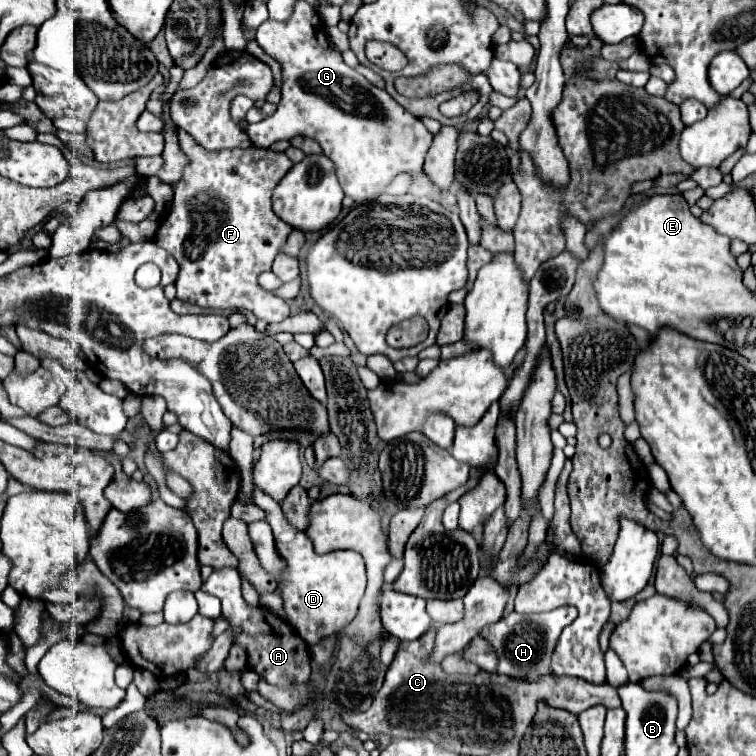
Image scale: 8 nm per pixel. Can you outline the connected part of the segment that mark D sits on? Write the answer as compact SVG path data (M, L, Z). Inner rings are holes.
M254 490L254 501L266 512L266 522L274 532L276 548L288 564L284 572L282 598L290 624L308 644L316 644L316 640L322 640L324 636L330 636L332 632L338 632L340 628L350 624L358 614L358 606L366 588L362 556L352 550L316 554L312 540L306 536L306 532L292 526L284 518L282 508L270 496L262 494L260 490Z

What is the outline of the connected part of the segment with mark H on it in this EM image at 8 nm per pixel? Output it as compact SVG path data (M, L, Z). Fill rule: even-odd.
M564 606L542 614L532 616L520 616L518 612L512 612L504 620L488 626L482 636L490 640L490 644L496 648L498 654L498 674L516 676L516 678L536 678L542 674L548 674L548 660L552 656L552 648L556 646L556 640L564 626L572 624L576 620L576 608Z

